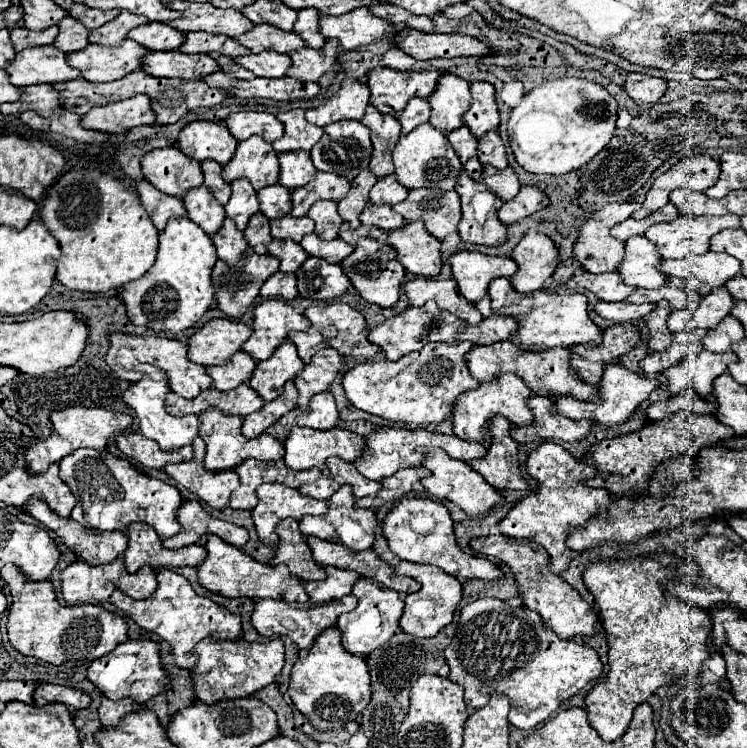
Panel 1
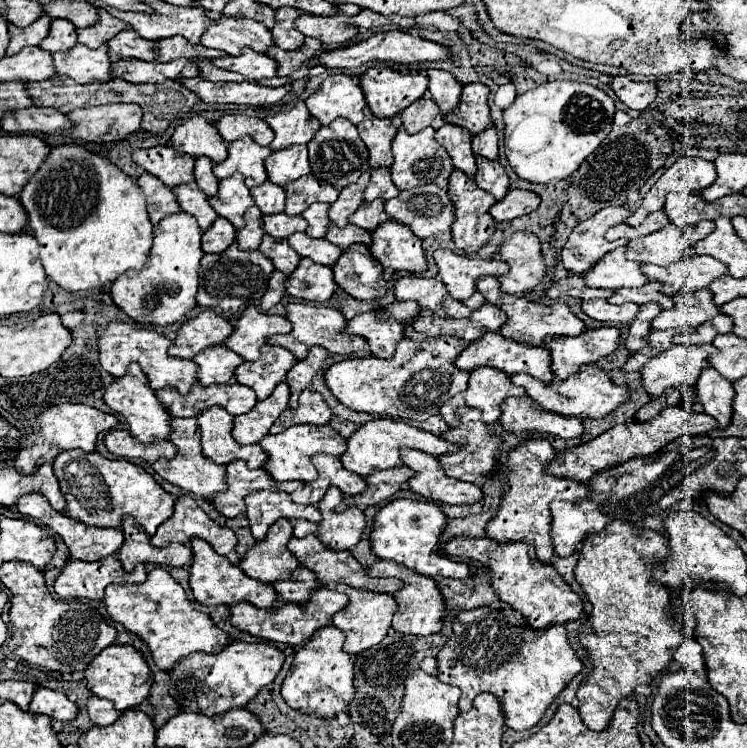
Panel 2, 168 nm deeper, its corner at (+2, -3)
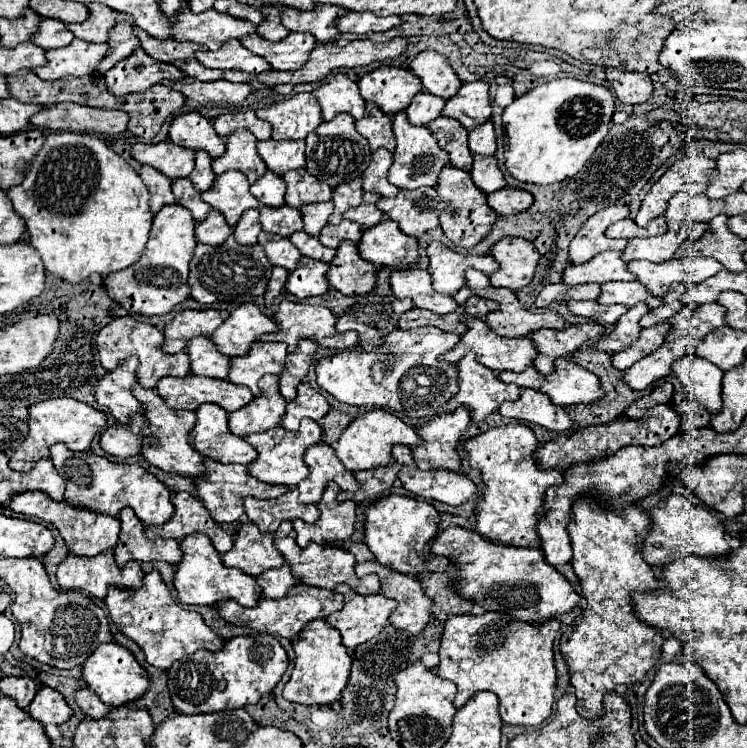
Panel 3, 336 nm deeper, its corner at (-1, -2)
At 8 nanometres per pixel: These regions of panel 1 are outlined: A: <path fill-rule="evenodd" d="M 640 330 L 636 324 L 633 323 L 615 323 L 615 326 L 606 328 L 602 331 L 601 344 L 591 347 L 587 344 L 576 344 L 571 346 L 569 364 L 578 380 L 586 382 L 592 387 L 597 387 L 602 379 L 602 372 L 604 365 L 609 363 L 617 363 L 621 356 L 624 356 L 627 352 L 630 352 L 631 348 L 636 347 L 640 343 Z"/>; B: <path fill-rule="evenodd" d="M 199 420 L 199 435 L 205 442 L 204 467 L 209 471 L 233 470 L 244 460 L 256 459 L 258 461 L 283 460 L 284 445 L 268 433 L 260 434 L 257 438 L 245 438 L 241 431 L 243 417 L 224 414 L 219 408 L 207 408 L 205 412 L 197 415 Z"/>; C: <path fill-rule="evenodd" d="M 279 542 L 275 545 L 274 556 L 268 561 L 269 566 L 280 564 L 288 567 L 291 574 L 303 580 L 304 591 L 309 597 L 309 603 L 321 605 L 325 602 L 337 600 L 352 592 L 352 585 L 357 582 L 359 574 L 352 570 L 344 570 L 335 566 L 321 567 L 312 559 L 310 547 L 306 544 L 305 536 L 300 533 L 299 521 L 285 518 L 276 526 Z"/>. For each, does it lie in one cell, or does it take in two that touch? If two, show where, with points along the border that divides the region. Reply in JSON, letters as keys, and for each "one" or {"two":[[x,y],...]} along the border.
{"A":"one","B":"one","C":{"two":[[322,567],[321,569],[325,575],[321,579],[303,581]]}}

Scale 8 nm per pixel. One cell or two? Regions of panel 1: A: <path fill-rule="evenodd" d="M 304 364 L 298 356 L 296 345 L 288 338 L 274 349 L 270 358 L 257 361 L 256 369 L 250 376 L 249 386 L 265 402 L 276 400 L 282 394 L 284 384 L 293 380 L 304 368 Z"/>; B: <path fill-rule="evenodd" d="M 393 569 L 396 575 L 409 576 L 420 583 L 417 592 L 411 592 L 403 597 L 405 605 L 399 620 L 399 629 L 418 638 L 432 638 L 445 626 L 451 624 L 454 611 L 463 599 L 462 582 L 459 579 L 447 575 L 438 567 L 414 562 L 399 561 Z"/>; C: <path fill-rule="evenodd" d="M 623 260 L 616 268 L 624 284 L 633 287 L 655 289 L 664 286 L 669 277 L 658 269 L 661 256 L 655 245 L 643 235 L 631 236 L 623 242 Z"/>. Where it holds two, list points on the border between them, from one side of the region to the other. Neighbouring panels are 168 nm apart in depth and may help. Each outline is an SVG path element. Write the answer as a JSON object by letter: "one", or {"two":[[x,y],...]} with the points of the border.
{"A":"one","B":"one","C":"one"}

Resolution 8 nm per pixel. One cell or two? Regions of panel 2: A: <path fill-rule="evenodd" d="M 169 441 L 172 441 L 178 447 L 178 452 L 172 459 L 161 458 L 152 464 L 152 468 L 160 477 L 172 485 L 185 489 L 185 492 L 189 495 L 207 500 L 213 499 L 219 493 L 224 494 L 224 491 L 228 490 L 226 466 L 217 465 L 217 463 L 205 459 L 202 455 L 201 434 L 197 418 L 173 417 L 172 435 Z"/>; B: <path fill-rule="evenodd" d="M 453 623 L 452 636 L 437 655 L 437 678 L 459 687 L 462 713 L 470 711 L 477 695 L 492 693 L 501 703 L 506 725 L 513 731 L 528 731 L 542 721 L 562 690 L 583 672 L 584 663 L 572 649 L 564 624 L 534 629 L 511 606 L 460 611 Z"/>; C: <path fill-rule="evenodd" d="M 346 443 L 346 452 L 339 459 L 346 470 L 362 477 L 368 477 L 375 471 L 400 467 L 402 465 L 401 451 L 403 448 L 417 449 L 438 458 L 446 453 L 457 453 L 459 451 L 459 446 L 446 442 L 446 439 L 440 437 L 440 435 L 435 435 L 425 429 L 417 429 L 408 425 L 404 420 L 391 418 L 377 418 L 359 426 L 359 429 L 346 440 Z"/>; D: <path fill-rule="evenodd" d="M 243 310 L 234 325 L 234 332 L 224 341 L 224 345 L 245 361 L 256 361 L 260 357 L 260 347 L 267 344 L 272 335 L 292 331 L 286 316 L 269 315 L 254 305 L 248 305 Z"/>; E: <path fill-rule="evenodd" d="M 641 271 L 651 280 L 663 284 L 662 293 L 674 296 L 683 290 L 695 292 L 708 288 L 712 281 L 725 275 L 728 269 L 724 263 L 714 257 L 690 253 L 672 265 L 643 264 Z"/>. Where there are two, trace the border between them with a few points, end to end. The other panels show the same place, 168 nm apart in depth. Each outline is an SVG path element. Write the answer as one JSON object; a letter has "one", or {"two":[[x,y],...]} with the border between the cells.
{"A":"one","B":"one","C":"one","D":"one","E":"one"}

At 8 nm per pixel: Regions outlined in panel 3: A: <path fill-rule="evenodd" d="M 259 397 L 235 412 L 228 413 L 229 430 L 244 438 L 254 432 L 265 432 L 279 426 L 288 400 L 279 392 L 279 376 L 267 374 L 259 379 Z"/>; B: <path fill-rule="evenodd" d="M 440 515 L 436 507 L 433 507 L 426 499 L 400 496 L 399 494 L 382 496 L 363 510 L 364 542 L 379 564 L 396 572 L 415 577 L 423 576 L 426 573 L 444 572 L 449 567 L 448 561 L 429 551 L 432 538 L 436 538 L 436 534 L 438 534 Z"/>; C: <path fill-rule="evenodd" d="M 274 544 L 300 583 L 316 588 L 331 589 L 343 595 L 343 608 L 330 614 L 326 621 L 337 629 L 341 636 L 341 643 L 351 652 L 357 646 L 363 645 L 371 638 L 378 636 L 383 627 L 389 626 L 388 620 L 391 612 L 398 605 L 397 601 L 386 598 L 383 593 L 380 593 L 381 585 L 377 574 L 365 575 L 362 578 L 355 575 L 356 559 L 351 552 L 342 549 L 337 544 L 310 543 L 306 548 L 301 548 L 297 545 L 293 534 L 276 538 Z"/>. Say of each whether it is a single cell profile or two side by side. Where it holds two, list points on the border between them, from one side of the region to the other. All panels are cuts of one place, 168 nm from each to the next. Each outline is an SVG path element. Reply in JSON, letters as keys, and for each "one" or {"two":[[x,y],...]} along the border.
{"A":"one","B":"one","C":{"two":[[334,589],[340,582],[343,582],[357,593],[364,595],[379,593]]}}

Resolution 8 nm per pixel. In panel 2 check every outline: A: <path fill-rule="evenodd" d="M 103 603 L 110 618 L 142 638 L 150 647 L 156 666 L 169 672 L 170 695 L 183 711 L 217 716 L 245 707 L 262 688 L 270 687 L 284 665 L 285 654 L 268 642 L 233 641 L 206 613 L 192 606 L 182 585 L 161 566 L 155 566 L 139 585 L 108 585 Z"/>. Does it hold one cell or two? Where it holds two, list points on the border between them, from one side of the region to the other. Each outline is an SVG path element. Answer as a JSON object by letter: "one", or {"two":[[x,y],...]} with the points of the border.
{"A":{"two":[[233,641],[215,653],[191,652],[183,656],[168,671]]}}

